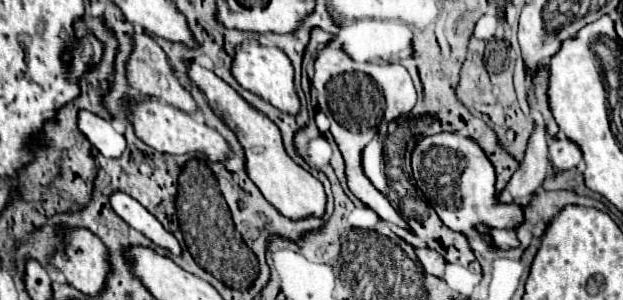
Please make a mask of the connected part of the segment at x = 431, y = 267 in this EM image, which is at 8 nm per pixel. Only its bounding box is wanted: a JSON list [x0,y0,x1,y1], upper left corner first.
[415,247,446,278]

